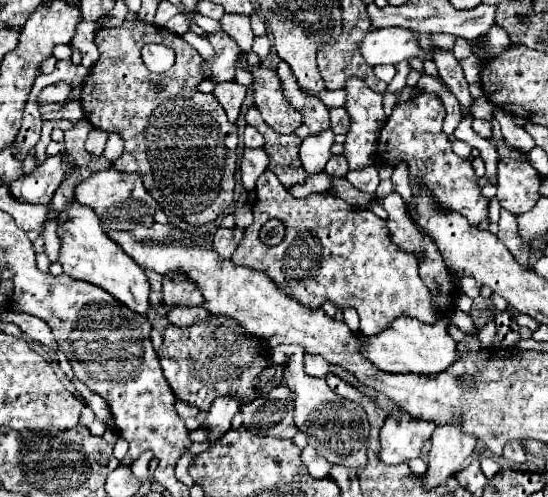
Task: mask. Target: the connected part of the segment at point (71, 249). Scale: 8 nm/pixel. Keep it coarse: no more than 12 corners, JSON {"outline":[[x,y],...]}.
{"outline":[[73,200],[63,272],[147,316],[149,282]]}

